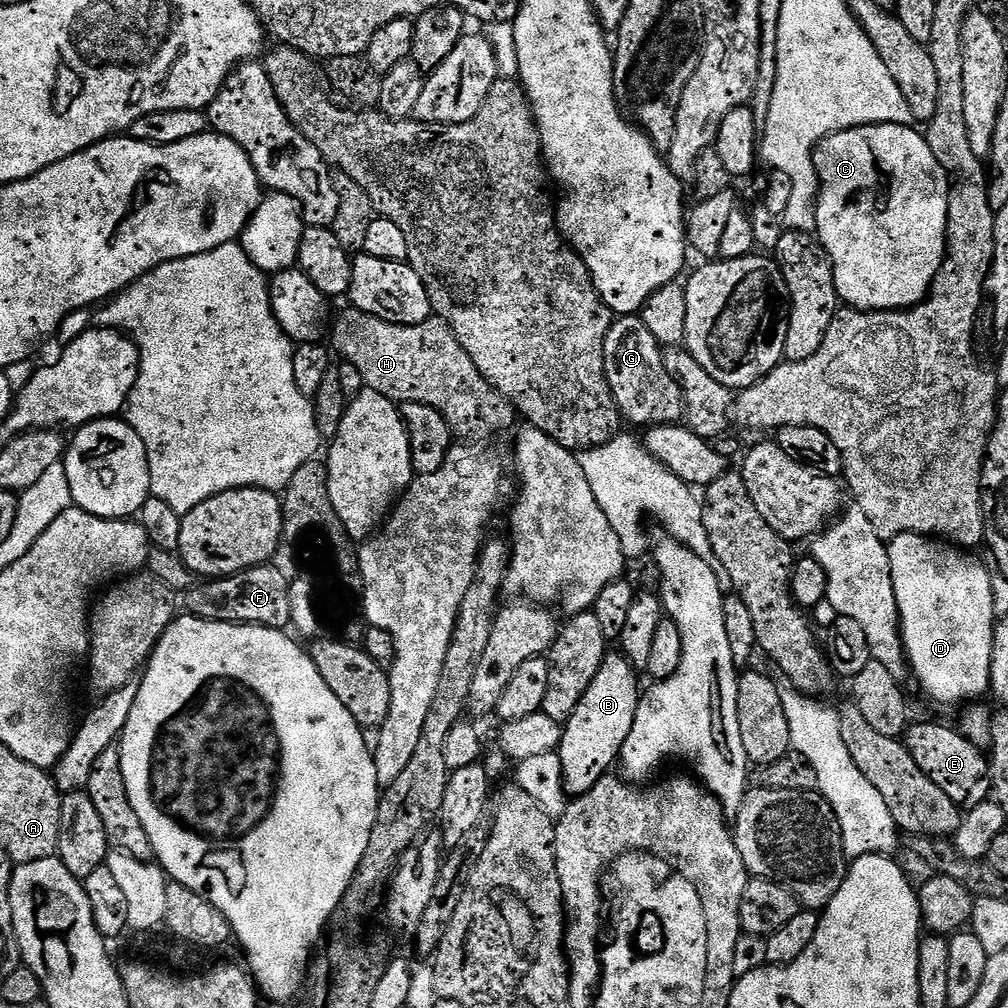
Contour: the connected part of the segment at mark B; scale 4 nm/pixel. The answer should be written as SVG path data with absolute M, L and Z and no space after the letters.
M609 654L604 657L602 666L598 666L598 674L594 674L594 682L586 694L582 694L582 702L578 702L578 710L563 725L564 737L560 739L559 753L562 762L562 778L564 779L564 791L569 797L584 796L592 787L609 775L608 768L620 759L620 751L630 734L630 726L634 726L634 714L640 705L642 687L636 681L637 669L622 654Z

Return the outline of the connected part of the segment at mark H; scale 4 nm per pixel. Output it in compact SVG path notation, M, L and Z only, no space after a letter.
M349 307L336 320L336 325L331 325L331 347L344 355L343 359L352 364L362 374L364 387L374 390L385 396L387 400L397 405L418 402L426 406L434 406L446 418L446 422L452 427L453 433L464 442L480 442L476 440L488 440L495 432L504 432L515 420L518 413L512 407L512 403L506 397L497 392L482 378L478 366L466 354L466 350L458 342L458 338L452 332L444 320L429 318L421 324L391 324L380 320L376 316L368 316L357 308Z

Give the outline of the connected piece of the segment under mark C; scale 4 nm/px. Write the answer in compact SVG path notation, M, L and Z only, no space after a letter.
M867 124L861 128L851 128L845 132L835 132L816 146L812 162L816 166L816 177L820 180L820 195L816 201L815 235L824 246L825 253L832 262L836 293L849 308L863 308L870 312L891 312L905 308L915 308L924 301L940 267L944 253L948 251L948 189L950 181L942 170L934 150L930 150L928 137L923 131L915 132L915 127L907 124Z

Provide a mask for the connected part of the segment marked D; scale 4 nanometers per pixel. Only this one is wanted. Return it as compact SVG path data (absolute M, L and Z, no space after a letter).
M907 532L906 534L898 534L892 540L887 541L888 545L888 557L890 558L890 570L892 571L892 585L894 586L894 592L896 594L896 601L898 602L898 614L900 615L900 639L902 641L902 652L906 657L906 664L912 667L912 672L916 675L916 680L920 683L920 688L929 696L932 700L937 700L940 704L956 704L959 700L964 700L963 702L972 702L980 696L983 692L987 693L989 691L990 685L992 683L992 643L994 642L994 634L996 633L996 626L998 623L998 615L996 616L996 592L992 589L992 576L993 573L990 571L988 573L988 568L980 560L975 560L975 555L969 554L967 551L961 550L959 547L953 546L951 543L945 542L940 538L933 538L931 536L923 536L917 532Z

